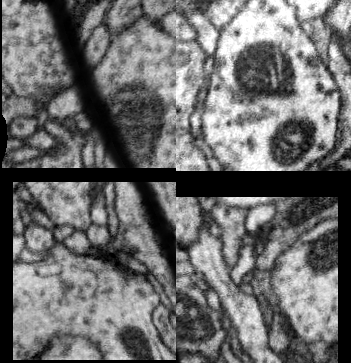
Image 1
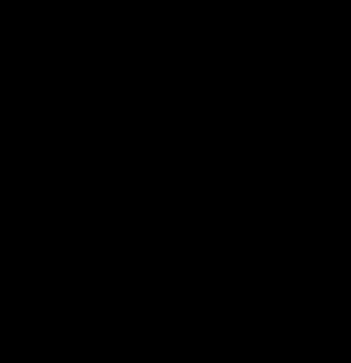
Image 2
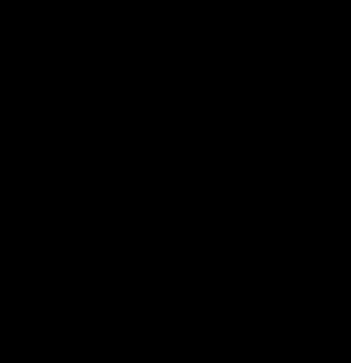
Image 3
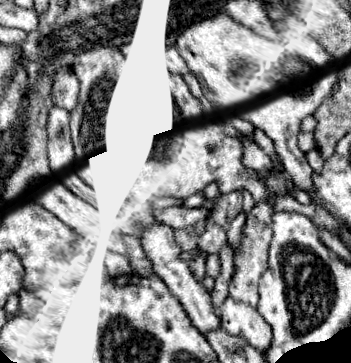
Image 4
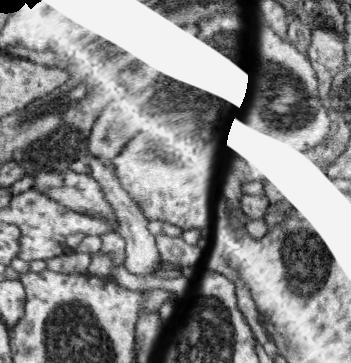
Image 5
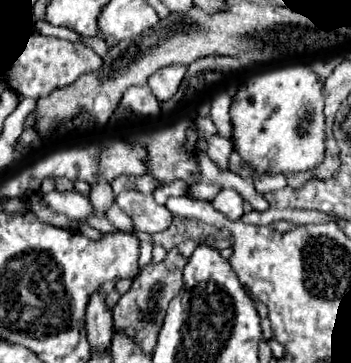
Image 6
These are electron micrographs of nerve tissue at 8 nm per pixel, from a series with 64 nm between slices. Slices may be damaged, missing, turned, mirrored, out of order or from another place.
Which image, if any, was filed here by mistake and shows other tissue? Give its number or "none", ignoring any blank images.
none

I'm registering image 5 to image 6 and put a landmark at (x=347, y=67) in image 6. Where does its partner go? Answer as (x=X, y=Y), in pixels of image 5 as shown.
(x=320, y=46)

